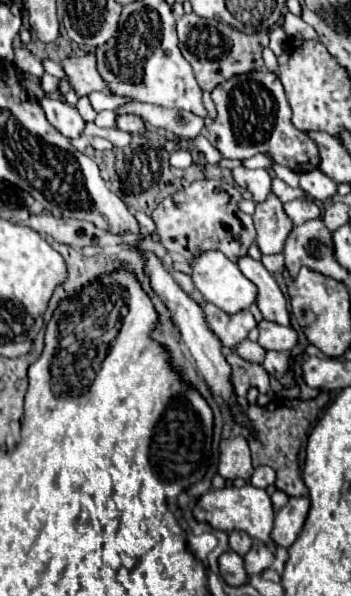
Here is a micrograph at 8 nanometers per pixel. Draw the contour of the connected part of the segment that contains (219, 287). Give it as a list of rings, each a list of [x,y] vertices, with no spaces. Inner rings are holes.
[[[210,250],[210,252],[204,252],[198,258],[194,258],[192,282],[202,292],[206,302],[216,304],[226,314],[236,314],[236,312],[248,310],[256,302],[256,294],[258,294],[258,288],[240,272],[240,268],[218,250]]]

